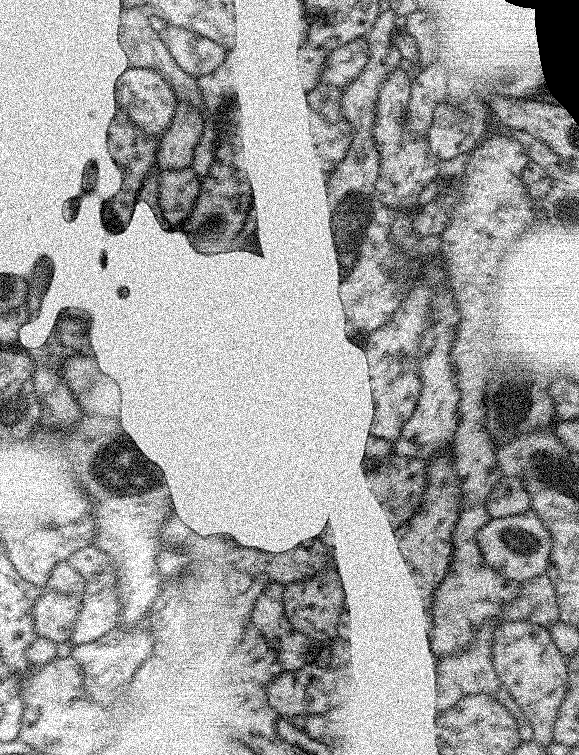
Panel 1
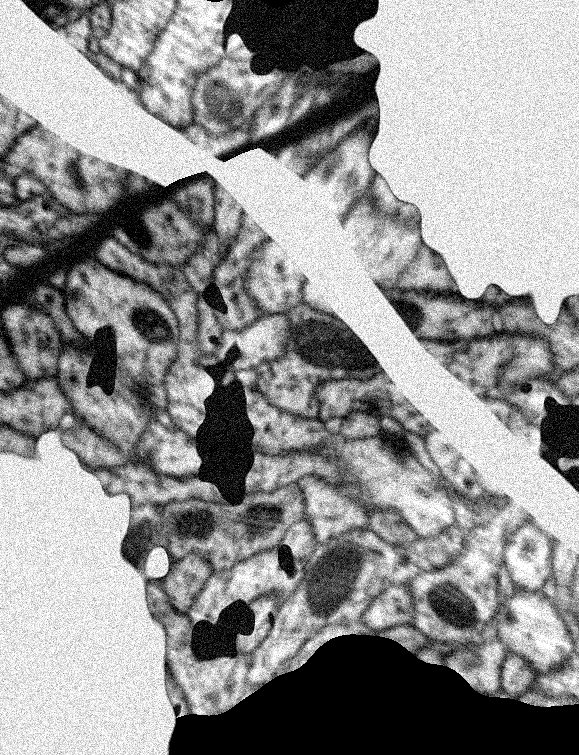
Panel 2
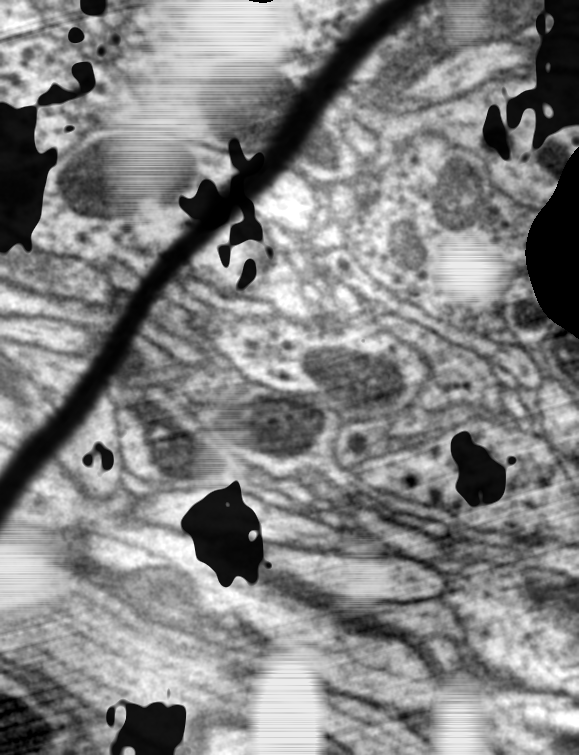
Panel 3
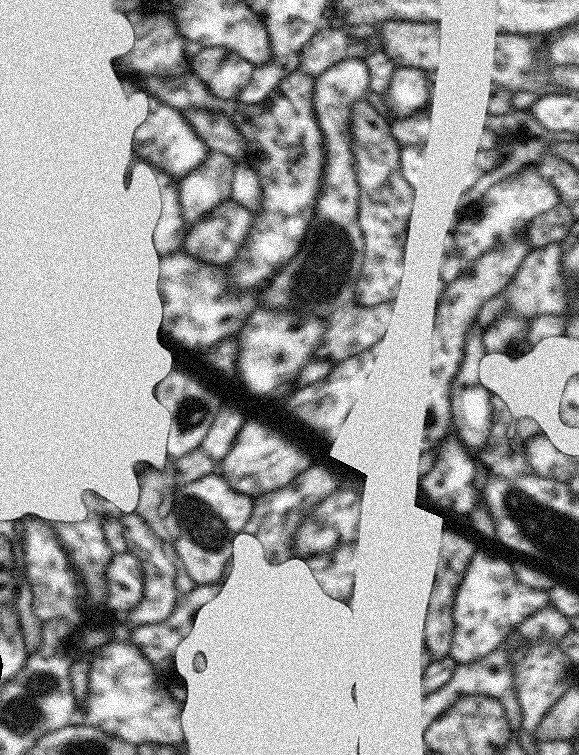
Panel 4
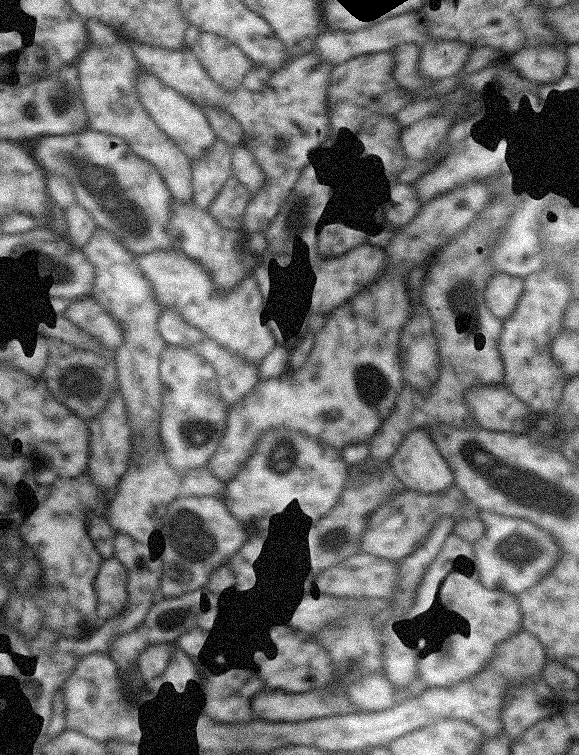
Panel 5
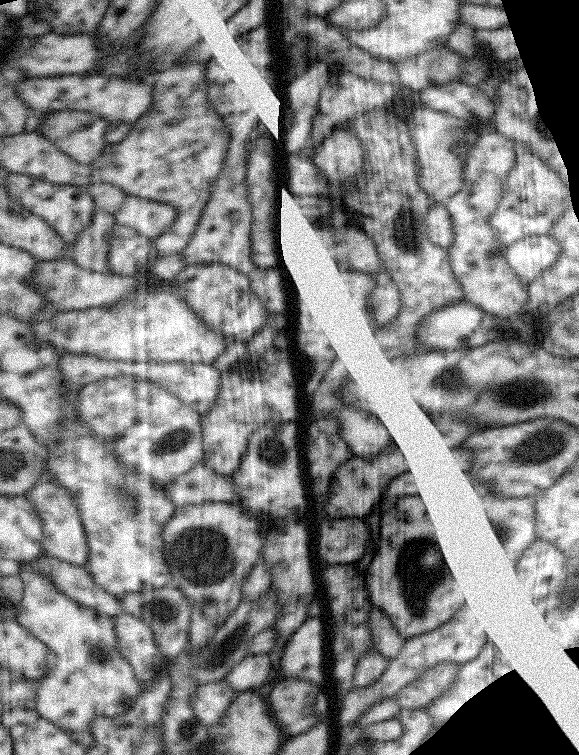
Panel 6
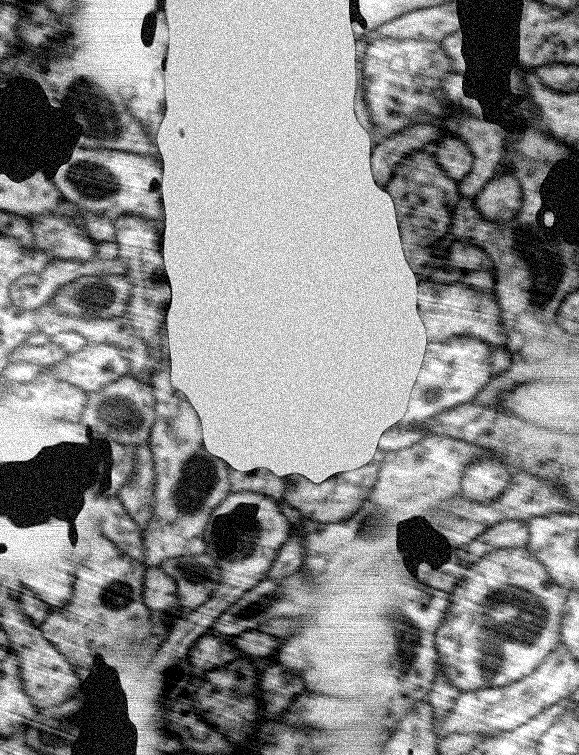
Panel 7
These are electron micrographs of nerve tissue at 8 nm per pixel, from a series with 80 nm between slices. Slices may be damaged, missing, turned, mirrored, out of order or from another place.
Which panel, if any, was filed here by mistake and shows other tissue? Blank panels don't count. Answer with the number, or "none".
3

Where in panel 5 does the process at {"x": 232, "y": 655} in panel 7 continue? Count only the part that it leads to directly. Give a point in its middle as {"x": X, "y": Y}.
{"x": 153, "y": 663}

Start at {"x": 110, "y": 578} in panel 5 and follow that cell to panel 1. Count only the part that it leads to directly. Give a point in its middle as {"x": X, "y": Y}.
{"x": 54, "y": 615}

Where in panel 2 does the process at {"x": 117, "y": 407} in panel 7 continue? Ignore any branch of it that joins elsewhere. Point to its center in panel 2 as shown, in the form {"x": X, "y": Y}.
{"x": 229, "y": 95}

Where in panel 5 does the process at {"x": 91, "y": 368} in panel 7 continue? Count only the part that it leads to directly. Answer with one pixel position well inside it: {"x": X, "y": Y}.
{"x": 86, "y": 313}

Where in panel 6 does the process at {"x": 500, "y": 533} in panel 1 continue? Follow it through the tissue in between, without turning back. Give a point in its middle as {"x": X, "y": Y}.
{"x": 527, "y": 460}

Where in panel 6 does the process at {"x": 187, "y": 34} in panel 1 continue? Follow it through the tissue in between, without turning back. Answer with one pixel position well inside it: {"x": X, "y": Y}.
{"x": 78, "y": 134}

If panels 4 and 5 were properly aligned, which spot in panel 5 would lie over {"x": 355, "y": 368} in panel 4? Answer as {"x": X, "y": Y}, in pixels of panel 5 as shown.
{"x": 337, "y": 324}

